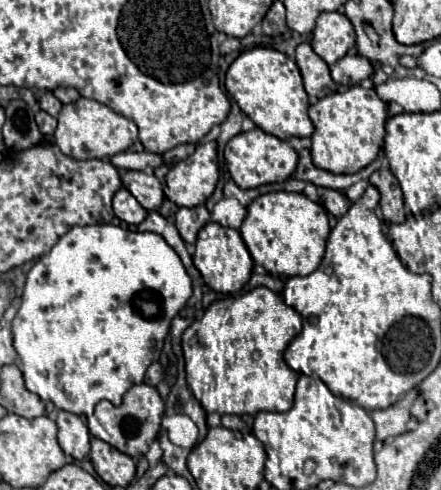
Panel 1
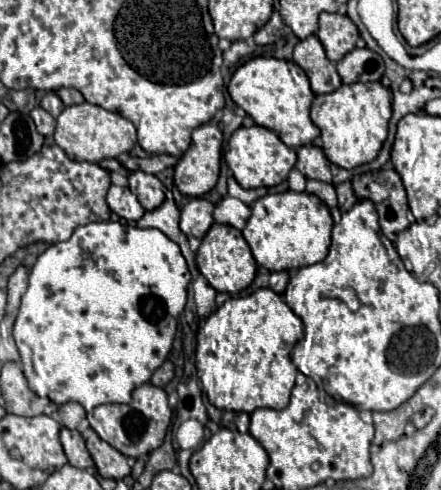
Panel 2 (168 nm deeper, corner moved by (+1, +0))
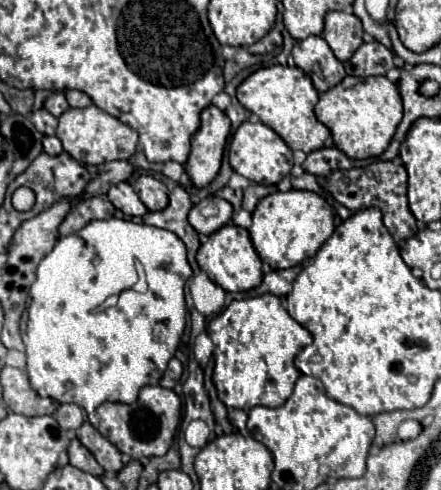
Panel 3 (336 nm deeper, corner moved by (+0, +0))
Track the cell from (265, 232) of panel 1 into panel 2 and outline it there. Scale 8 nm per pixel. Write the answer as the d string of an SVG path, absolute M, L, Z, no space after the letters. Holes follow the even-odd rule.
M286 190L280 194L266 194L252 204L252 216L242 234L252 250L254 260L270 272L298 270L322 262L330 246L332 216L328 206L314 194Z

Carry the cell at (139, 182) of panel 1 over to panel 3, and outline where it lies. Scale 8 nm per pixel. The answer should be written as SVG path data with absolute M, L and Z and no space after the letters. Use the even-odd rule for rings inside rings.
M149 174L139 176L133 182L133 188L135 188L135 192L139 194L141 202L147 206L149 212L163 210L167 206L167 202L169 202L167 200L167 186L161 180L157 180L157 178L149 176Z

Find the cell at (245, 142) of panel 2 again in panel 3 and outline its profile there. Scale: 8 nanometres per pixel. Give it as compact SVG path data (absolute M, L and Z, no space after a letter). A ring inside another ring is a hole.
M245 120L229 142L229 162L233 170L247 180L253 180L257 184L277 184L283 176L289 176L293 166L293 152L269 126L265 126L263 122L253 124Z

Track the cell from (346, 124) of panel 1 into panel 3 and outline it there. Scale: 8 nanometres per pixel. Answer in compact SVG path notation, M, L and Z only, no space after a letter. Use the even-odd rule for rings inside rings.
M345 76L339 86L321 94L315 106L315 114L325 126L329 126L337 148L343 150L349 158L361 160L367 156L379 156L389 146L403 118L403 106L397 84L389 82L385 76Z

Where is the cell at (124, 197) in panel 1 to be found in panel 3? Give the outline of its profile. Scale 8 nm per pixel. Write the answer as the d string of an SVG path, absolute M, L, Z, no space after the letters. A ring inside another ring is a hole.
M129 182L113 184L109 188L107 196L113 202L113 206L119 208L127 216L143 216L147 212L145 204L139 200L139 196L135 194L135 190L133 190L133 186Z

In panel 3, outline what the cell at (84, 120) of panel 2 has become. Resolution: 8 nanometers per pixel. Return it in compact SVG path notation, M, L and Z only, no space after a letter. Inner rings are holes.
M93 104L87 108L69 108L67 112L63 112L59 116L59 126L55 134L63 142L63 148L69 156L73 156L79 164L91 166L99 166L109 160L129 160L138 143L138 132Z

